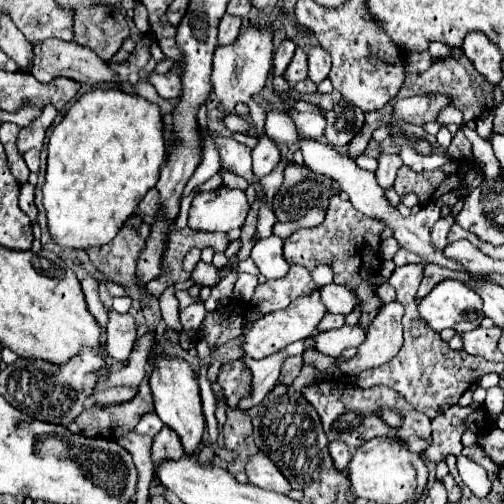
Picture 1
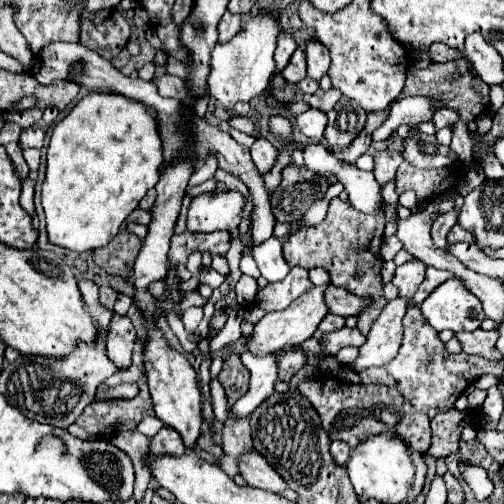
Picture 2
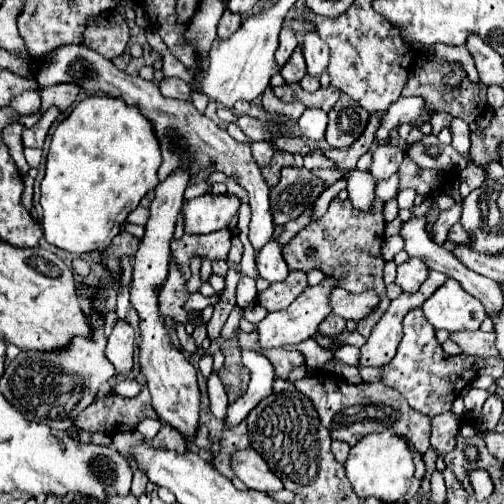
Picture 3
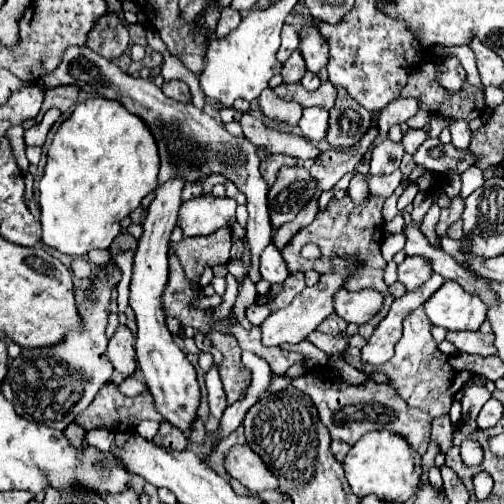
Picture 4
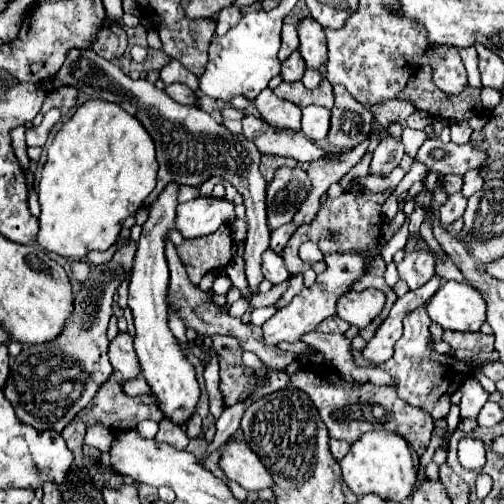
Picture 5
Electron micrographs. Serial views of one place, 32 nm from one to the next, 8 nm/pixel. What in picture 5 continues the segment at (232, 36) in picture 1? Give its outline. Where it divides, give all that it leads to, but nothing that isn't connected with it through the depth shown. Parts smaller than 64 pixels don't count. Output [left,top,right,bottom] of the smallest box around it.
[214,4,242,36]

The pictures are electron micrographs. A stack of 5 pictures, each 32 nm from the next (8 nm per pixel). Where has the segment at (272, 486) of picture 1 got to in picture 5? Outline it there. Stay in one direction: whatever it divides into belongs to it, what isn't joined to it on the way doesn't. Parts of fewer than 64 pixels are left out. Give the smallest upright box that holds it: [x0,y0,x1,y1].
[218,442,272,492]

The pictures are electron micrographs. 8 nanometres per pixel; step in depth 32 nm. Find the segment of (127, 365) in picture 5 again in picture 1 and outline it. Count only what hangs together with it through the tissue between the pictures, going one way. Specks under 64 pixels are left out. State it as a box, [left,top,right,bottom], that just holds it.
[106,310,136,362]

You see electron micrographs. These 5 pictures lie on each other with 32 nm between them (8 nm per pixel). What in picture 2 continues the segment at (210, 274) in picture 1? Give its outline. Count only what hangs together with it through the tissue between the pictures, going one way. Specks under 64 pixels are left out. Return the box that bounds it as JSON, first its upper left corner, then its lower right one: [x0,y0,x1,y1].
[200,270,224,288]

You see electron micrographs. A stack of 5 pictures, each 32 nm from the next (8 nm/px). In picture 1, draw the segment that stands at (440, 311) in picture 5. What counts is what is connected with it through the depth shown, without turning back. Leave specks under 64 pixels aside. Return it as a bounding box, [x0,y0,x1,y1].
[418,280,484,332]

